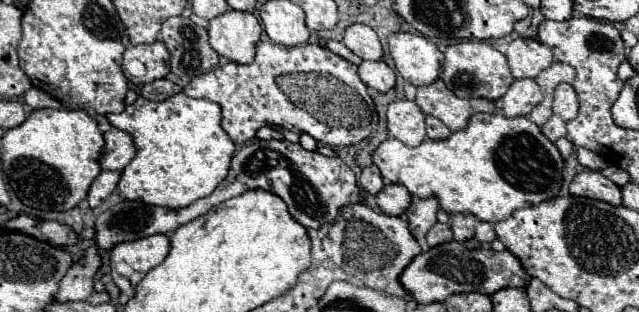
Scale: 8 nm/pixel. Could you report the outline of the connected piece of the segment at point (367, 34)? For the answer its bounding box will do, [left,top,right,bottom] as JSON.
[344,25,382,61]

